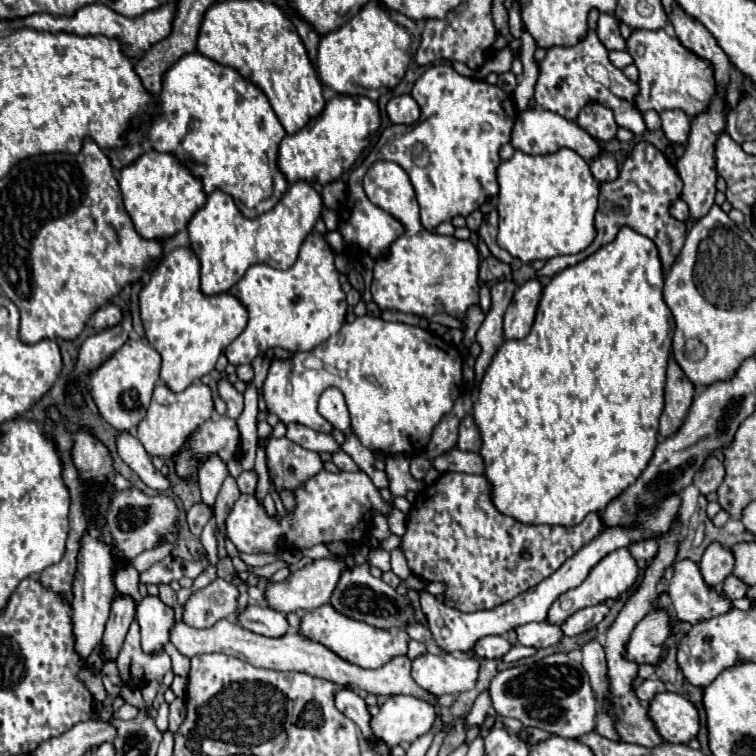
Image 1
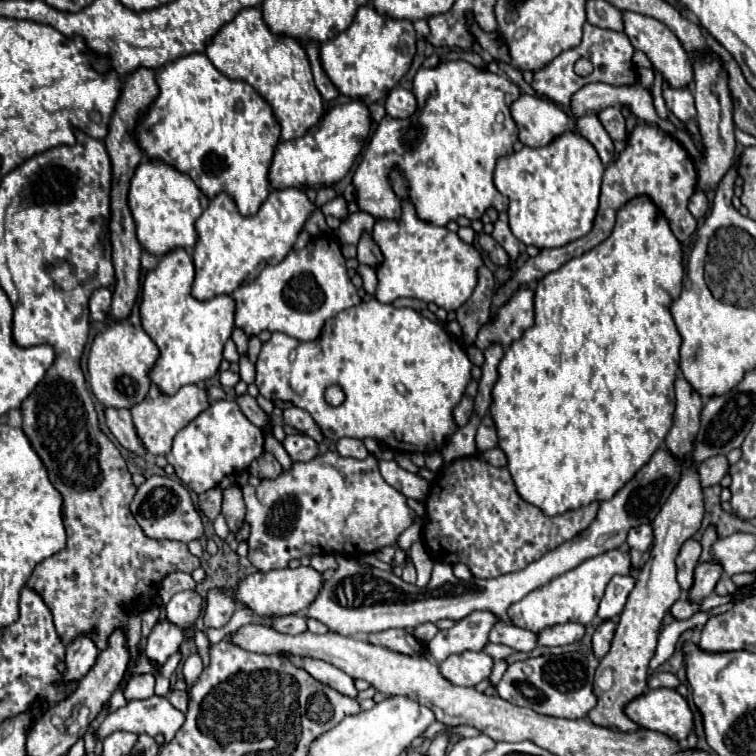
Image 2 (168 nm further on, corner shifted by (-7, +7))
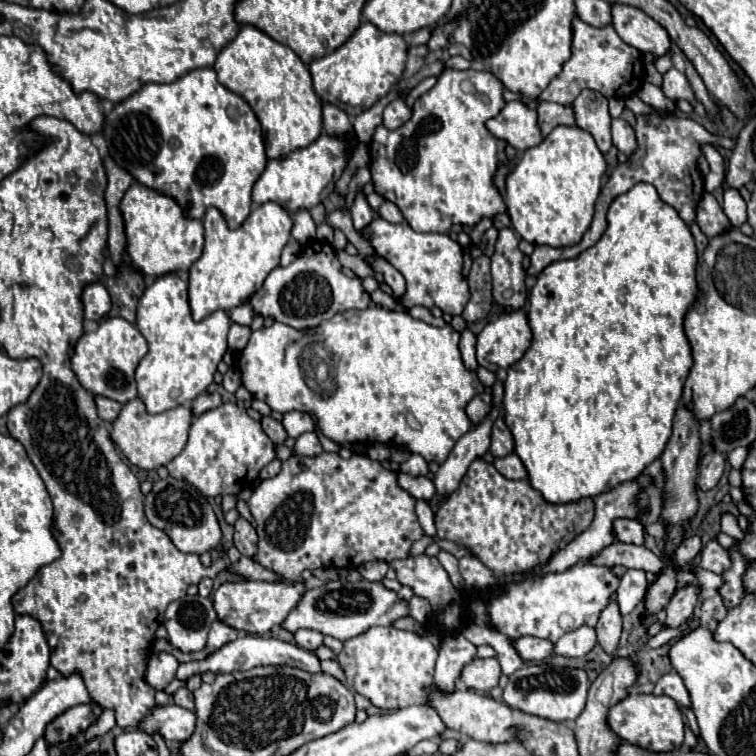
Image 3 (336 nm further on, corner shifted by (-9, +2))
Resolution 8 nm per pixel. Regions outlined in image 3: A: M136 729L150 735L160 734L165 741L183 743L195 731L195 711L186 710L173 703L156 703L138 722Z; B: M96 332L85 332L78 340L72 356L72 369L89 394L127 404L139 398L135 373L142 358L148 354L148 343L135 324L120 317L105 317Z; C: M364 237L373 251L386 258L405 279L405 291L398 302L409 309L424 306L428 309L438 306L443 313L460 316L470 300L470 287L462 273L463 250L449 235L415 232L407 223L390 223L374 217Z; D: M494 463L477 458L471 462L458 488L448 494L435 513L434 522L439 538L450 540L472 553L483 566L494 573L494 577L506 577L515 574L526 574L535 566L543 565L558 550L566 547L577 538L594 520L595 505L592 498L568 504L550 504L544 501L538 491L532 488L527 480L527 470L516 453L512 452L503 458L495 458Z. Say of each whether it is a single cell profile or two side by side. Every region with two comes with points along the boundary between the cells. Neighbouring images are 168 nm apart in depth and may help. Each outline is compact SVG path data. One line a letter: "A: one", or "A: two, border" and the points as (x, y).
A: one
B: one
C: one
D: two, border (493, 464), (493, 467), (505, 477), (510, 479), (526, 479)

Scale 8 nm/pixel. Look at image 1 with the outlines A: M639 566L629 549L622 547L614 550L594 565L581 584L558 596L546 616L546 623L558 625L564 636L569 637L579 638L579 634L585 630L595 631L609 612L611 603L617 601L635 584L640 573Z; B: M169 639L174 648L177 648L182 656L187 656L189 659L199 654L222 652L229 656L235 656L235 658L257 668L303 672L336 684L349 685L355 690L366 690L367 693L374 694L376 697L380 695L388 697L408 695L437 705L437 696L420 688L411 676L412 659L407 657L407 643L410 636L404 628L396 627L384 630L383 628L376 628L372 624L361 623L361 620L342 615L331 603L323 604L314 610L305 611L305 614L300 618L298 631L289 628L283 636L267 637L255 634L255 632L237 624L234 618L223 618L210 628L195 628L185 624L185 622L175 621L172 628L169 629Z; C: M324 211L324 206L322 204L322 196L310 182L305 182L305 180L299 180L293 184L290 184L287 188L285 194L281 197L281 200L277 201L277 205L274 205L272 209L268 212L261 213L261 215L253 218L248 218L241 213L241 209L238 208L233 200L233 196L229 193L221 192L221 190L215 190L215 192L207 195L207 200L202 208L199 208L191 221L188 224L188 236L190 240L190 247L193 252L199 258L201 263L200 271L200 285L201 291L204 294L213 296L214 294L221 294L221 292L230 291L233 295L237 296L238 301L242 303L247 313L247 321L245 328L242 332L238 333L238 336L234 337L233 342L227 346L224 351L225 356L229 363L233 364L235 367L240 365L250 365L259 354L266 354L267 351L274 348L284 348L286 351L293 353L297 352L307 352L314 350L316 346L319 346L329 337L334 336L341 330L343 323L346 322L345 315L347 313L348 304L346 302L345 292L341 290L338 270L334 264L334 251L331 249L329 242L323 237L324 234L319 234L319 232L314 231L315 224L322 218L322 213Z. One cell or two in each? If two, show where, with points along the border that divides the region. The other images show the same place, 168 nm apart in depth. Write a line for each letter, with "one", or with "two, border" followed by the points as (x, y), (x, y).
A: two, border (610, 604), (604, 602), (582, 607), (558, 625)
B: two, border (296, 632), (364, 668), (379, 667), (396, 655), (406, 655)
C: two, border (313, 231), (303, 240), (292, 265), (277, 268), (267, 263), (254, 263), (230, 290)

